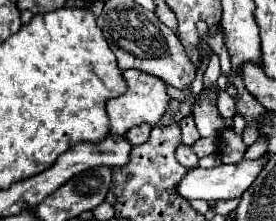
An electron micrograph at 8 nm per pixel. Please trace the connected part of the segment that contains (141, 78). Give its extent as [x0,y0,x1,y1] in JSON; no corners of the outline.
[105,71,169,135]

